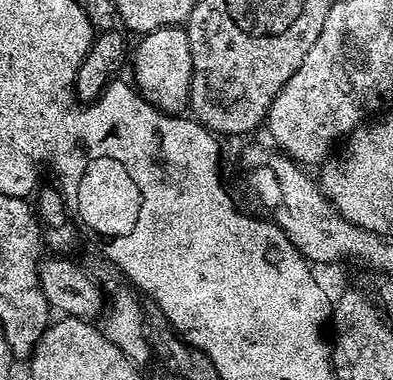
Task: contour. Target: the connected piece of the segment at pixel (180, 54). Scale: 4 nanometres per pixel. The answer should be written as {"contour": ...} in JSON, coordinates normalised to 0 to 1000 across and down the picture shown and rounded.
{"contour":[[[471,68],[420,71],[359,95],[341,134],[338,226],[405,292],[463,297],[483,266],[483,216],[489,213],[489,118],[478,118]]]}

